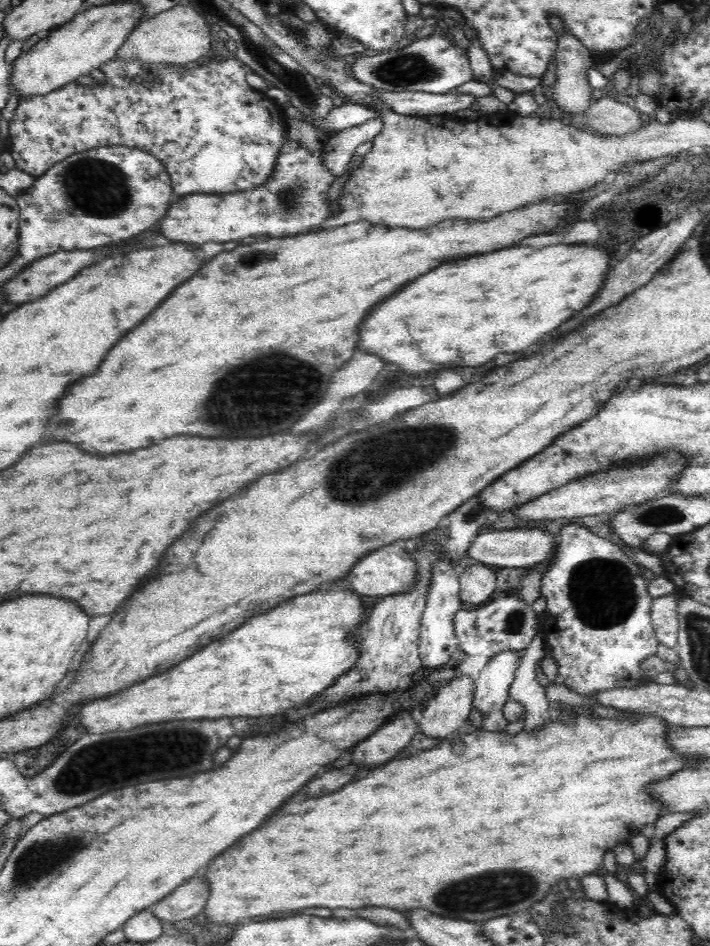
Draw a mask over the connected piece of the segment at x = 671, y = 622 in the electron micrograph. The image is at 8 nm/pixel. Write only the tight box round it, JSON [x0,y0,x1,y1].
[651,593,678,649]

